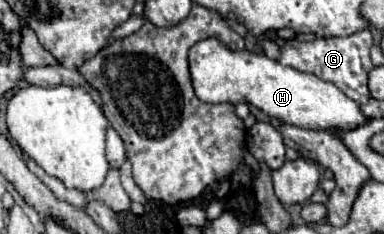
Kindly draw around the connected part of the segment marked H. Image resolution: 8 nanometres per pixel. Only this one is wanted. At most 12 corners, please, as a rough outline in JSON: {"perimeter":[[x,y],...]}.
{"perimeter":[[217,37],[189,49],[203,103],[325,131],[367,121],[333,83]]}

